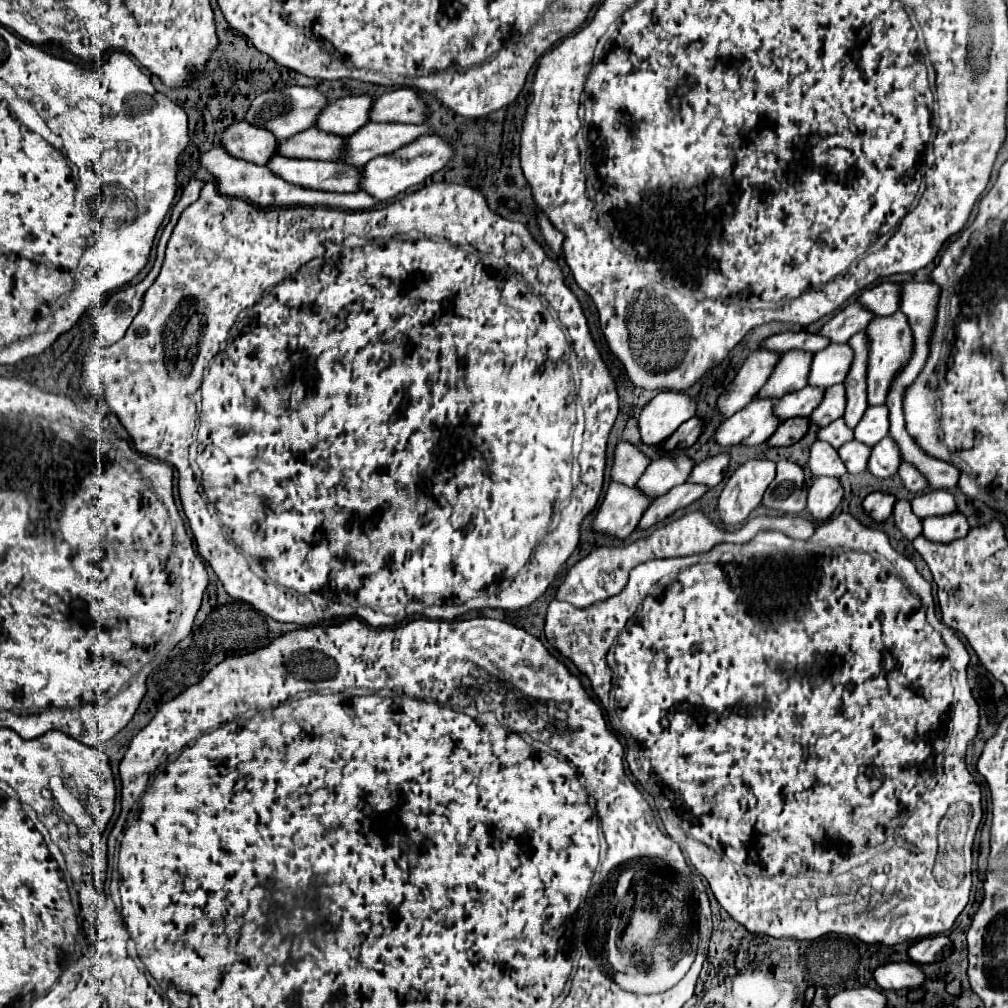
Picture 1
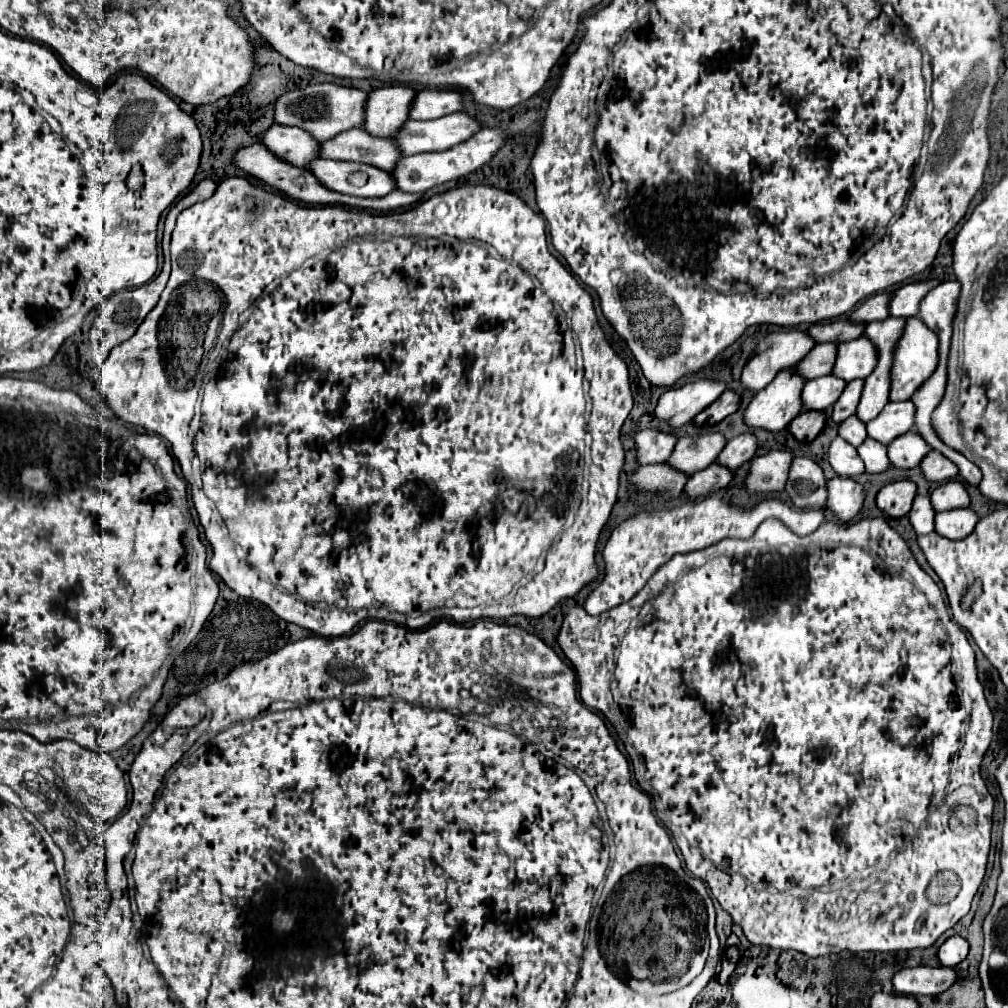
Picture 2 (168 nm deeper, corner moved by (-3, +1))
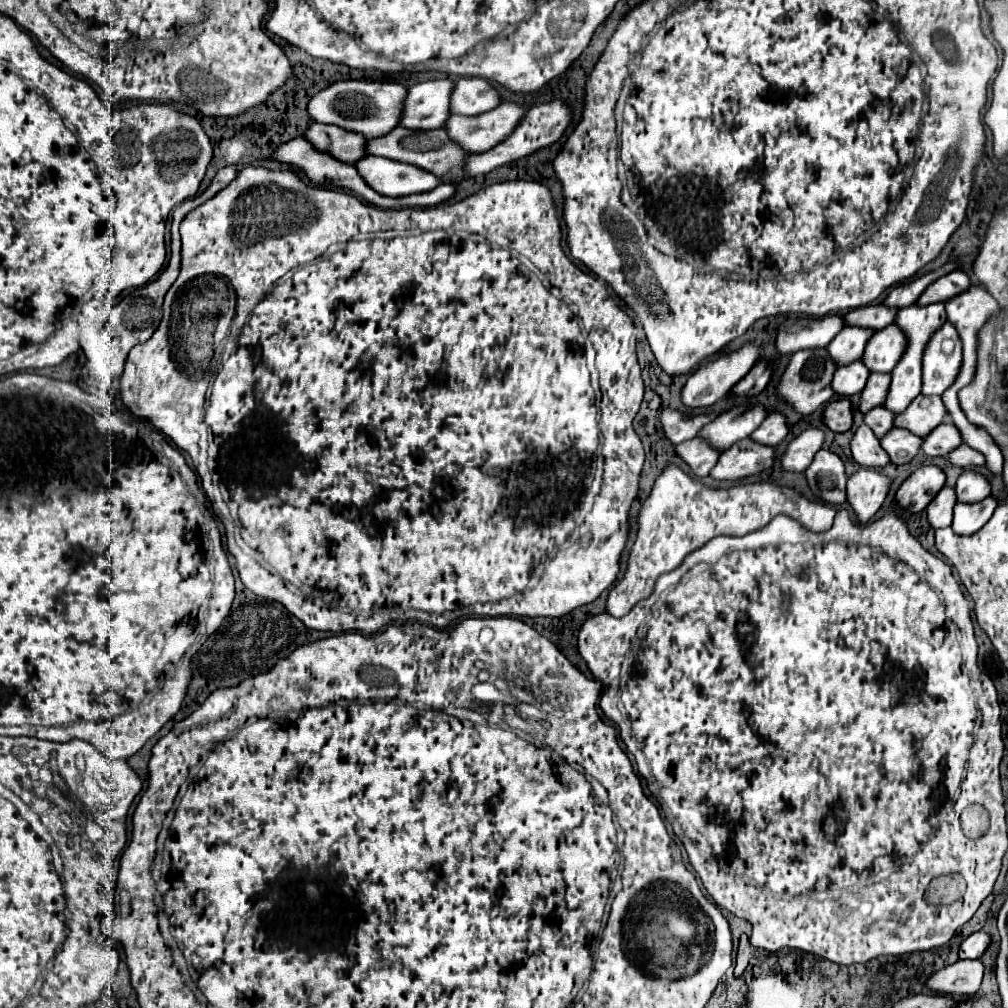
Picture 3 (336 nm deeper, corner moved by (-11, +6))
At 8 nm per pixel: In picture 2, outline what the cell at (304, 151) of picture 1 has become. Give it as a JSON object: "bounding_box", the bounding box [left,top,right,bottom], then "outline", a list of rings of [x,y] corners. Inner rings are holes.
{"bounding_box":[322,128,404,172],"outline":[[[354,128],[322,142],[322,158],[362,162],[390,172],[404,156],[392,138],[378,138],[364,128]]]}

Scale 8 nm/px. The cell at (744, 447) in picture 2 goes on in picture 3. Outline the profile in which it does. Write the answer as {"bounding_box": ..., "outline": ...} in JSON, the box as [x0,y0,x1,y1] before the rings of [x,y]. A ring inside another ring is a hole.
{"bounding_box":[750,413,788,447],"outline":[[[772,413],[768,415],[762,425],[750,435],[752,441],[760,443],[760,445],[768,445],[768,447],[776,447],[788,433],[786,427],[786,419],[780,413]]]}

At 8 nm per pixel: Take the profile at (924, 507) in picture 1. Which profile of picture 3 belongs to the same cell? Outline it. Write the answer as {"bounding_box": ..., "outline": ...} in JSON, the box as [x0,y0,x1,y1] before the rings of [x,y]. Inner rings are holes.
{"bounding_box":[956,469,990,503],"outline":[[[966,469],[956,481],[956,499],[962,503],[976,503],[990,495],[990,483],[976,471]]]}

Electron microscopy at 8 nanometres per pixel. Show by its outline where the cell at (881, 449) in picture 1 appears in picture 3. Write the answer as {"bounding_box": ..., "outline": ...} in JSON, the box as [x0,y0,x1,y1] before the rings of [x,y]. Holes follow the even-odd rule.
{"bounding_box":[920,423,962,457],"outline":[[[942,423],[934,427],[926,437],[922,437],[920,451],[928,457],[946,457],[952,449],[962,445],[962,439],[958,437],[958,429],[954,429],[952,423]]]}

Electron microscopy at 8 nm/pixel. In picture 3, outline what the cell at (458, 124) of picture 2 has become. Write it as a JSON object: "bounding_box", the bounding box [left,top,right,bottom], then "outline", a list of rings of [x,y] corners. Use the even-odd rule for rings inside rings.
{"bounding_box":[444,103,526,153],"outline":[[[502,103],[496,109],[474,117],[450,115],[444,123],[444,131],[448,133],[450,141],[460,145],[464,151],[482,153],[510,135],[510,129],[514,129],[524,111],[526,107],[522,105]]]}

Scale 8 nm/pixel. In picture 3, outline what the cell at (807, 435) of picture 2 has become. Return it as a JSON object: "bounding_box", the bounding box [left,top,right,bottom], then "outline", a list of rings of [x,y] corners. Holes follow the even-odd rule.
{"bounding_box":[822,399,852,433],"outline":[[[838,399],[830,401],[822,413],[822,423],[834,431],[834,433],[844,433],[852,427],[852,411],[850,411],[850,401],[848,399]]]}

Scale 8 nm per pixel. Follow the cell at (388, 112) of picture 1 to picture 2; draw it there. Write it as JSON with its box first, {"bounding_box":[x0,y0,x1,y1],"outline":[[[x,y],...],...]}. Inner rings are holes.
{"bounding_box":[410,88,462,120],"outline":[[[424,88],[418,92],[412,108],[410,108],[410,118],[412,120],[434,120],[442,118],[446,114],[462,112],[462,94],[450,88],[444,90],[432,90]]]}

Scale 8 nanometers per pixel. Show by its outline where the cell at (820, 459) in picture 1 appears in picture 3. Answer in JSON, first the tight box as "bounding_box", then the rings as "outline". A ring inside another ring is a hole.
{"bounding_box":[850,425,890,467],"outline":[[[862,425],[858,427],[858,431],[854,433],[852,441],[850,441],[850,451],[852,457],[858,465],[862,467],[884,467],[890,463],[890,459],[886,457],[886,451],[880,449],[880,441],[874,437],[872,429]]]}

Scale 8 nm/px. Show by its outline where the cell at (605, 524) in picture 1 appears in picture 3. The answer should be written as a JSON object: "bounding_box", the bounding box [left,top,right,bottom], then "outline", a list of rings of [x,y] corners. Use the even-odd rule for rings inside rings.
{"bounding_box":[674,437,718,477],"outline":[[[698,437],[684,441],[684,443],[678,443],[674,447],[674,451],[692,469],[692,473],[696,477],[706,477],[718,461],[718,453]]]}

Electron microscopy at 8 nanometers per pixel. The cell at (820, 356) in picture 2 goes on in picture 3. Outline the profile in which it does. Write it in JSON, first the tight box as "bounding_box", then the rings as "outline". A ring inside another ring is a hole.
{"bounding_box":[826,327,872,365],"outline":[[[844,327],[828,345],[826,351],[836,365],[850,365],[862,357],[862,349],[870,339],[872,329],[850,329]]]}

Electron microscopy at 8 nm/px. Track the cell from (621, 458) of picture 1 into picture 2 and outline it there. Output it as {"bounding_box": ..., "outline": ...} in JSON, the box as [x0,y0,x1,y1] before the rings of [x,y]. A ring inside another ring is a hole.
{"bounding_box":[636,428,678,464],"outline":[[[654,428],[640,430],[636,434],[636,444],[638,444],[638,464],[656,464],[656,462],[666,462],[678,442],[676,434],[660,432]]]}

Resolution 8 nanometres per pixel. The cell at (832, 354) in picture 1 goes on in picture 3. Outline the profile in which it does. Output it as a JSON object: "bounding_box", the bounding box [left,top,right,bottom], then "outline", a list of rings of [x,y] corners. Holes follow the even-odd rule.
{"bounding_box":[862,325,906,373],"outline":[[[888,325],[886,329],[874,331],[868,339],[862,363],[870,371],[890,373],[898,363],[898,357],[902,357],[902,349],[906,349],[906,337],[902,337],[902,331],[896,325]]]}

